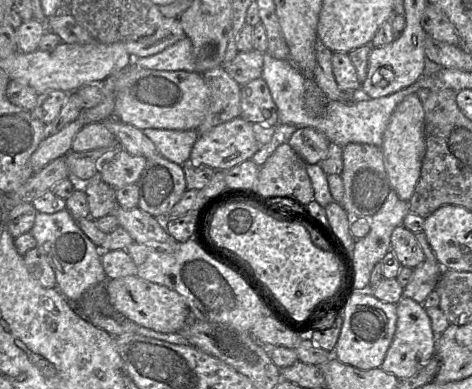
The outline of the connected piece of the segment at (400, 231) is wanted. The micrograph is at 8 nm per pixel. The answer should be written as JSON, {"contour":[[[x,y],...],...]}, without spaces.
{"contour":[[[402,224],[393,230],[391,250],[402,266],[414,269],[426,260],[423,250],[415,238],[415,233]]]}

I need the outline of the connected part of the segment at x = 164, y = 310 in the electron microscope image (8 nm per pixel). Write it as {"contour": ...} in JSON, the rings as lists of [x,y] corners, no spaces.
{"contour":[[[126,276],[106,281],[106,290],[114,309],[132,322],[161,333],[177,333],[193,321],[193,313],[176,291],[140,278]]]}

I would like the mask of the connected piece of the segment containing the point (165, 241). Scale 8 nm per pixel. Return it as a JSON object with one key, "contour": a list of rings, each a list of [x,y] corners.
{"contour":[[[117,203],[112,213],[117,217],[119,226],[123,227],[139,244],[157,246],[157,249],[165,252],[173,252],[177,241],[166,231],[164,223],[138,206],[132,209],[124,209]]]}

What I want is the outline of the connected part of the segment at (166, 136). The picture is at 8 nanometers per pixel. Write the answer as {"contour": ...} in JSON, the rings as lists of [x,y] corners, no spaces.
{"contour":[[[147,128],[142,131],[155,144],[160,155],[179,165],[189,159],[192,147],[199,137],[197,130]]]}

